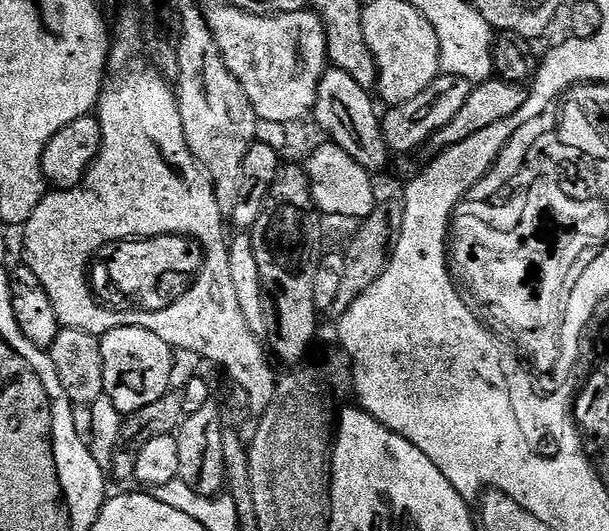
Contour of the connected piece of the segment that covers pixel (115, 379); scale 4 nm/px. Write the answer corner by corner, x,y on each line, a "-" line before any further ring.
144,325
120,327
111,329
107,334
100,336
101,352
103,353
103,385
105,394
115,401
115,409
119,409
122,416
132,417
137,411
146,409
171,391
171,369
174,348
168,347
155,333
147,333

